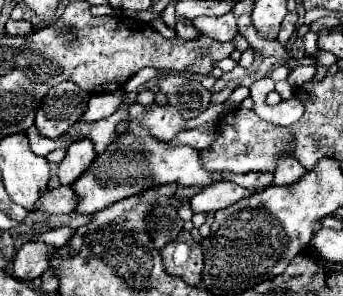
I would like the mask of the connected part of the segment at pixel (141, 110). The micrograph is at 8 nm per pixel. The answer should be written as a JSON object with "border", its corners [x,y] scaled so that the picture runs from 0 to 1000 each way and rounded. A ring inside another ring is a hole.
{"border":[[[388,348],[376,355],[376,449],[347,456],[341,476],[318,483],[318,497],[300,517],[283,517],[259,571],[207,625],[213,652],[224,666],[224,699],[195,726],[149,726],[143,760],[195,767],[201,747],[224,726],[265,726],[277,713],[294,713],[364,666],[405,659],[429,639],[446,639],[458,625],[516,618],[539,632],[598,632],[638,611],[673,611],[685,625],[703,625],[732,645],[767,645],[796,618],[796,584],[615,584],[592,564],[580,510],[551,490],[499,490],[452,456],[440,456],[411,416],[429,389],[423,355]]]}

